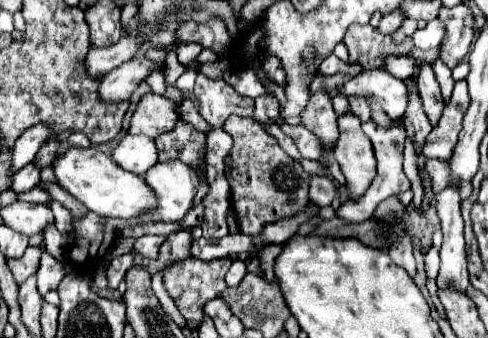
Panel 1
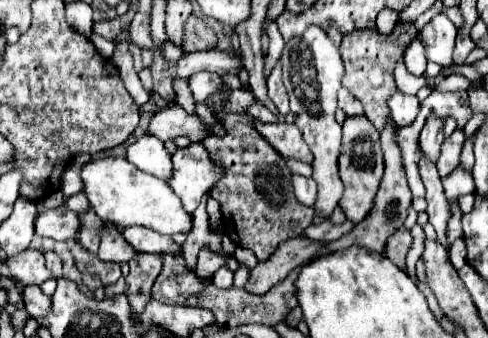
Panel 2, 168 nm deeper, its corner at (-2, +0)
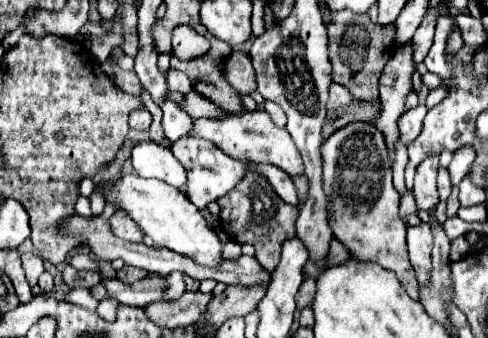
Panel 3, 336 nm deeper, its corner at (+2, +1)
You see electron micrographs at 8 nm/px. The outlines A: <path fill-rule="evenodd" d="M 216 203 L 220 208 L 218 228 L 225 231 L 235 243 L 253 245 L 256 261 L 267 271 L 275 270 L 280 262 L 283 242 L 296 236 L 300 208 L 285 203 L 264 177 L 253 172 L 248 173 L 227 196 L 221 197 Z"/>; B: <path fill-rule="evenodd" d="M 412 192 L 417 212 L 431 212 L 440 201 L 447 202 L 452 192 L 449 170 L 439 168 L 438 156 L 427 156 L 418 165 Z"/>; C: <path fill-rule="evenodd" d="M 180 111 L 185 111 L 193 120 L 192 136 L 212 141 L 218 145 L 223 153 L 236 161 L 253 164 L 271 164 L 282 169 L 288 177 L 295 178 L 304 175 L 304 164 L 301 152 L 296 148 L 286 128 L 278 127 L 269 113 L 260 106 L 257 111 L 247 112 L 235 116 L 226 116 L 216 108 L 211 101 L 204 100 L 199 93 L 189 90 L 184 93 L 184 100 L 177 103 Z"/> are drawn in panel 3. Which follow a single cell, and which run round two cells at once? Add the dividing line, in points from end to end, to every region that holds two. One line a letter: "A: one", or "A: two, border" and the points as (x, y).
A: one
B: two, border (439, 168), (437, 170), (436, 186), (440, 200)
C: two, border (225, 115), (221, 118), (202, 117), (194, 120)

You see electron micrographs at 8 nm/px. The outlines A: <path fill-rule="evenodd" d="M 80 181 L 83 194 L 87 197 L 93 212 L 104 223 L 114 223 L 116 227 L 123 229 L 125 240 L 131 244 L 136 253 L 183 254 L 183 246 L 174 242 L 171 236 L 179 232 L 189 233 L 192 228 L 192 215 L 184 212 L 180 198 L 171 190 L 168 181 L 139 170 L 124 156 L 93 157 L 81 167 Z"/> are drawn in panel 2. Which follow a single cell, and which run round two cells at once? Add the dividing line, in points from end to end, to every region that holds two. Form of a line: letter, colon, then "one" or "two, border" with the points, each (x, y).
A: two, border (123, 229), (128, 225), (142, 225), (170, 236)

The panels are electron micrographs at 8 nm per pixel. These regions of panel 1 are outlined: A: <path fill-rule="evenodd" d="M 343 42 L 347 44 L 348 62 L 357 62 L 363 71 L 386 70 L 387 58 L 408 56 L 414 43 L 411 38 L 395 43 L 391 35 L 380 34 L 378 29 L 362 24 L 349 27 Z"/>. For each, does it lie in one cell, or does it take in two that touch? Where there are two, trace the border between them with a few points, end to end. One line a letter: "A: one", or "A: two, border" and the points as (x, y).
A: one

